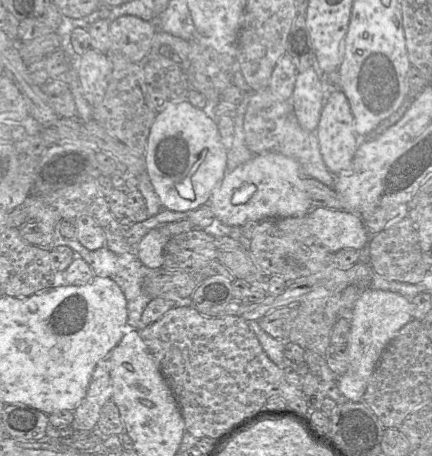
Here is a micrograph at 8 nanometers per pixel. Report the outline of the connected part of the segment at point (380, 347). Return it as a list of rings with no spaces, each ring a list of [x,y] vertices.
[[[366,288],[354,303],[350,315],[350,333],[346,342],[348,348],[348,369],[337,377],[337,385],[344,399],[362,401],[366,385],[388,343],[408,323],[411,316],[411,299],[395,292]]]

